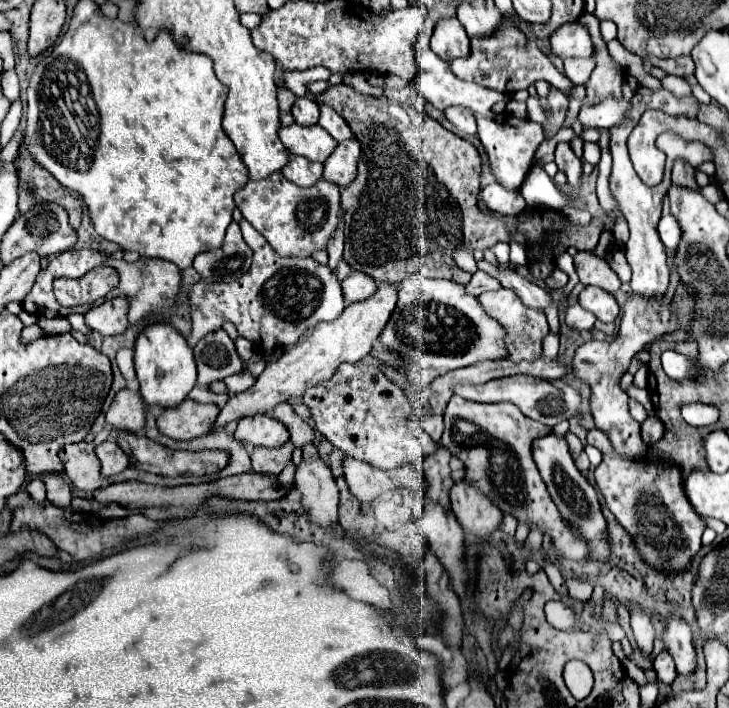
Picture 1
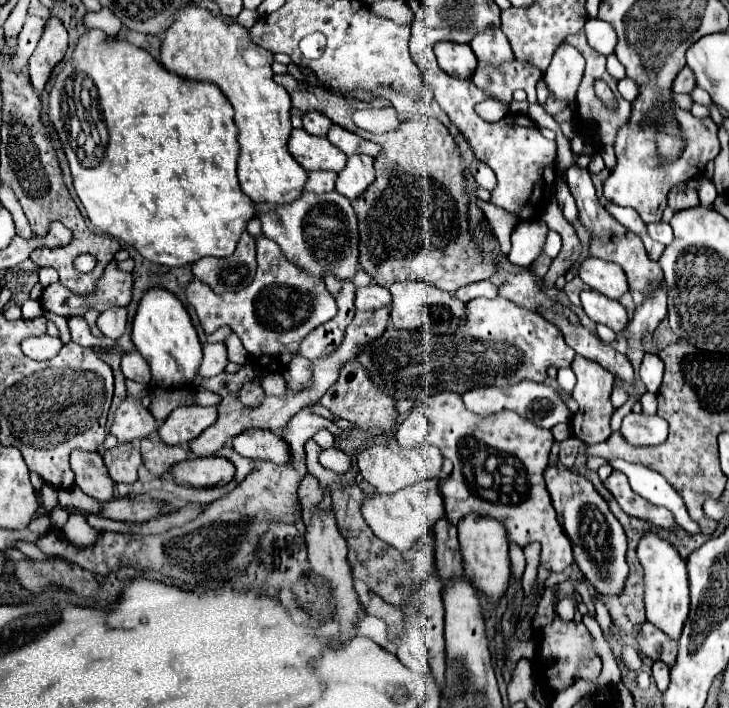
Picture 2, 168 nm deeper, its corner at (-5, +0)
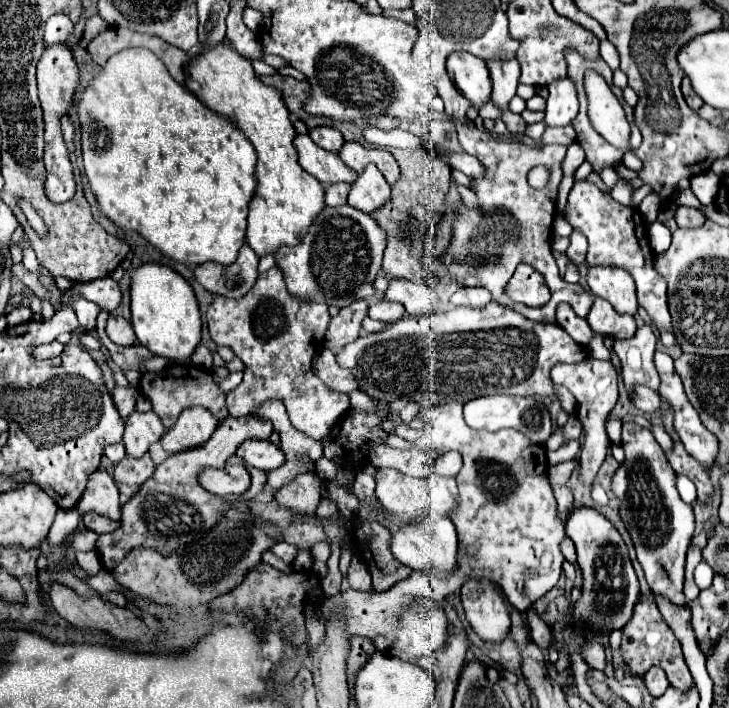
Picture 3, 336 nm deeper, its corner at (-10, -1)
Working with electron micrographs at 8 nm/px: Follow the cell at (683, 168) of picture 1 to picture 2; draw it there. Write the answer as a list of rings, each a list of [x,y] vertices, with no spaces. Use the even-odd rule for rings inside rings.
[[[688,183],[684,185],[676,185],[674,189],[670,189],[668,193],[668,205],[674,209],[674,211],[680,211],[680,209],[686,209],[686,207],[694,207],[698,205],[698,191],[692,189]]]

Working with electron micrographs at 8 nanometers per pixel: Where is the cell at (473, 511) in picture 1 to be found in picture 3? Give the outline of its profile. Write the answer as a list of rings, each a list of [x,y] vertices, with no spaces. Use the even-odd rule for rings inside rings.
[[[467,580],[461,588],[465,618],[473,632],[489,644],[501,644],[511,628],[511,620],[493,580]]]

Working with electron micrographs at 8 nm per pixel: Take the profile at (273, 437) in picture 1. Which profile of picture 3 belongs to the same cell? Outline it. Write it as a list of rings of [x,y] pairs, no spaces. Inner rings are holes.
[[[247,440],[237,448],[235,456],[263,472],[271,472],[285,462],[285,454],[281,452],[281,448],[277,448],[269,440]]]

